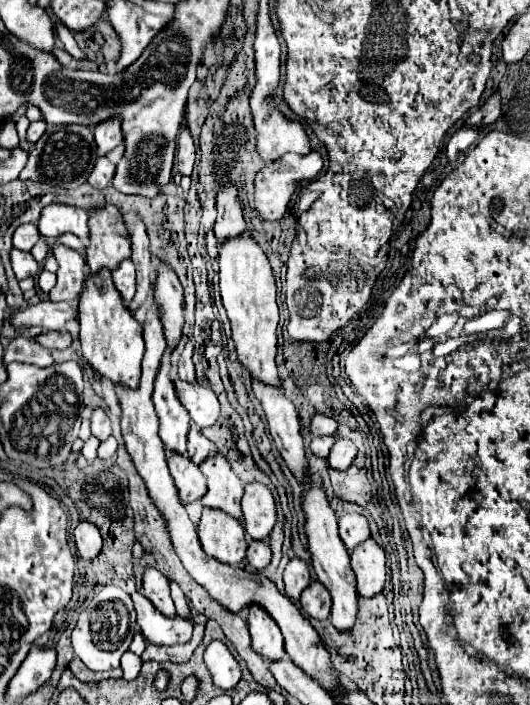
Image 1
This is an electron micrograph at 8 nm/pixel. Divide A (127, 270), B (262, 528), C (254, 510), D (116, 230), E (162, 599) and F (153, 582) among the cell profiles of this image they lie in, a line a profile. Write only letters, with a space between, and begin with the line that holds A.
A
B C
D
E F

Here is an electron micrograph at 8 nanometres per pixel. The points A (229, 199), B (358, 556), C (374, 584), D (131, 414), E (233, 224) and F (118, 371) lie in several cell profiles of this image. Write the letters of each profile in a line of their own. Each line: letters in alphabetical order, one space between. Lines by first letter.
A E
B C
D
F

